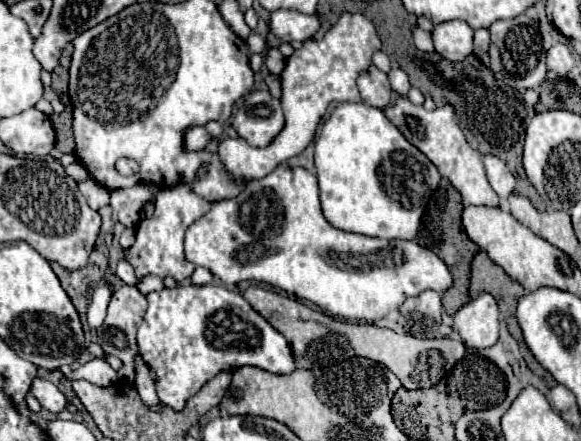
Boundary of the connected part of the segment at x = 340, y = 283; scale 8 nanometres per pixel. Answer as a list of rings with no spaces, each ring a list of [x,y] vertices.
[[[279,165],[263,179],[249,181],[237,199],[213,203],[213,207],[197,219],[185,233],[185,257],[193,265],[209,269],[225,285],[241,281],[261,281],[277,289],[307,299],[333,317],[357,319],[373,323],[387,313],[399,309],[407,297],[415,297],[427,289],[445,293],[453,285],[447,265],[431,251],[415,241],[377,239],[347,233],[329,225],[319,205],[317,177],[303,167]]]

